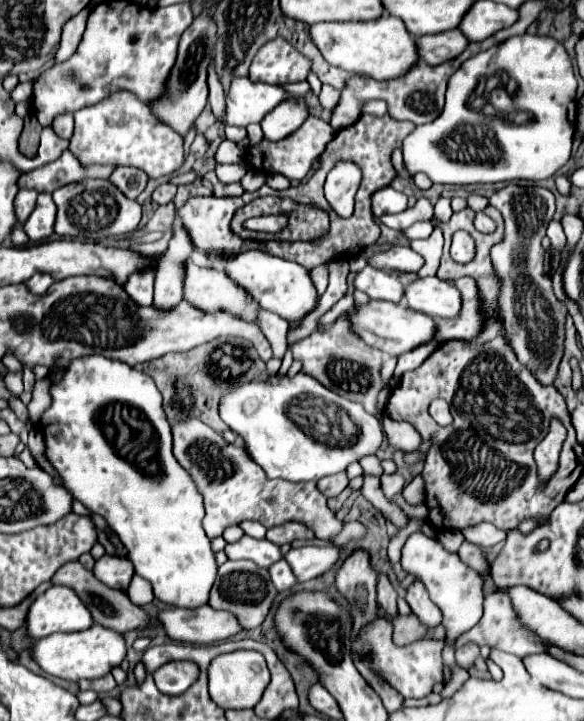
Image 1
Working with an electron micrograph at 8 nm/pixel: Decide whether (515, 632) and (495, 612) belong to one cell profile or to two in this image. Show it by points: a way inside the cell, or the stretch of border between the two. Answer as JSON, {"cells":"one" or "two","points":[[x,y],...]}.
{"cells":"one","points":[[506,620]]}

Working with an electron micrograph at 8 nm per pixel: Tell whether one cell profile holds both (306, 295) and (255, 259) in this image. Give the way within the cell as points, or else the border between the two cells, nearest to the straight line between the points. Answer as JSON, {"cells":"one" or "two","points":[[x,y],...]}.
{"cells":"one","points":[[284,296]]}

